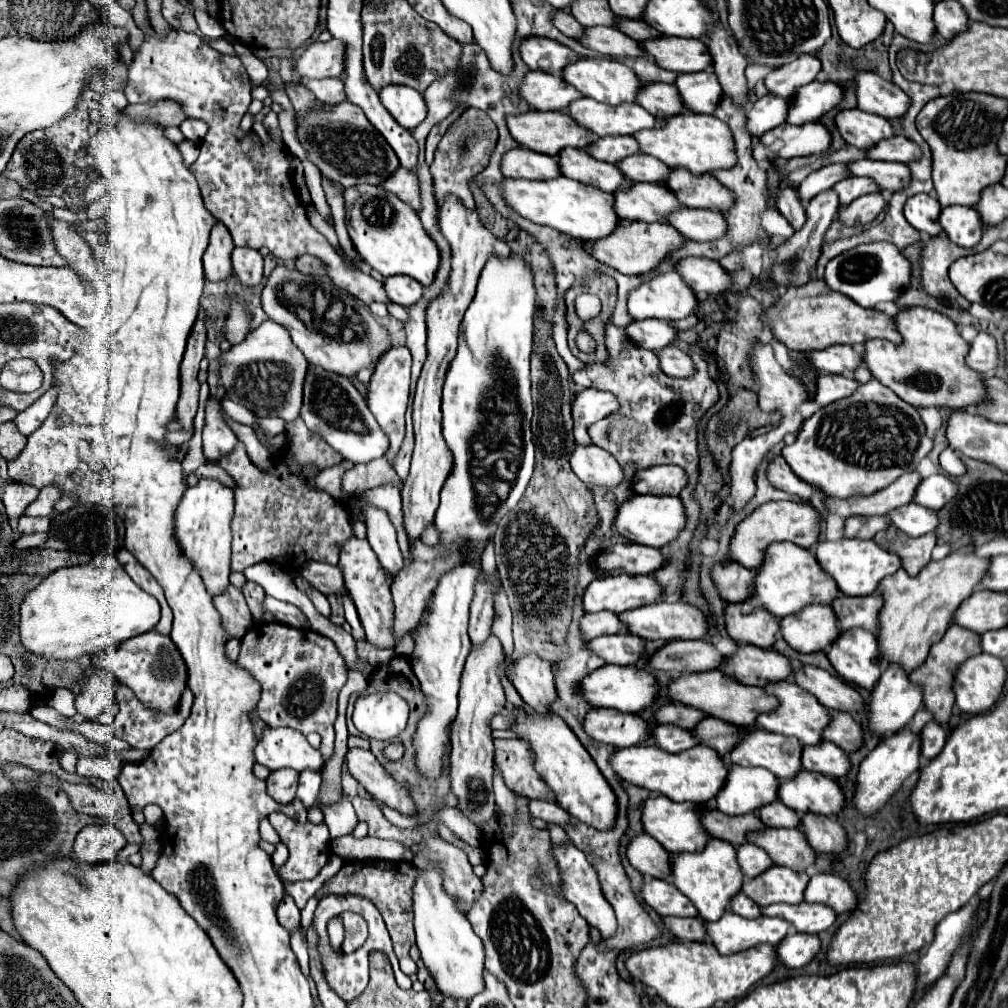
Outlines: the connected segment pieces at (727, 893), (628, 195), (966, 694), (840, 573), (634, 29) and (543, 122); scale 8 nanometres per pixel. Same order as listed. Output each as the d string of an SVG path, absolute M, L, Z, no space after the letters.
M709 837L703 851L677 853L671 859L671 881L685 897L691 899L699 911L699 917L717 921L729 909L729 899L741 889L743 883L743 873L739 873L739 865L735 861L735 847L727 841Z
M633 183L629 189L613 193L613 209L621 219L629 221L665 221L673 209L681 209L677 197L657 183Z
M979 653L963 661L953 679L955 705L959 711L975 715L993 707L1005 683L1005 665L999 657Z
M839 539L839 541L823 541L815 547L815 557L821 565L821 569L831 575L843 595L871 595L875 593L881 579L893 575L901 561L893 553L887 553L875 541L863 541L863 539Z
M617 17L615 19L615 27L619 31L623 31L627 37L635 39L635 41L643 41L643 39L653 39L653 37L659 37L659 33L649 25L645 23L643 19L627 19L627 17Z
M527 111L519 115L509 115L507 129L521 147L527 147L531 151L545 153L545 155L555 155L565 147L587 147L595 139L591 133L587 133L587 129L583 129L581 125L575 125L575 121L571 121L571 117L567 117L567 113L563 111L547 111L547 113Z

